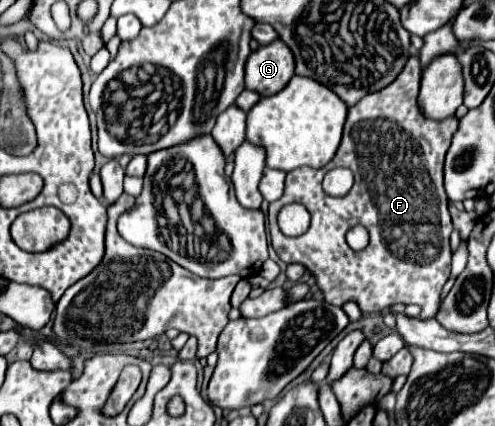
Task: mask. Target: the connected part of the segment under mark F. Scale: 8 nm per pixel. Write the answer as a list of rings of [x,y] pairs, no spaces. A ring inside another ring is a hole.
[[[411,56],[403,72],[387,88],[367,94],[355,106],[349,108],[345,132],[335,158],[325,168],[297,168],[285,178],[285,194],[269,206],[269,234],[271,246],[275,246],[277,256],[291,264],[301,262],[313,276],[325,300],[335,306],[343,306],[347,300],[355,300],[363,314],[381,312],[397,302],[419,304],[423,310],[419,318],[433,318],[439,310],[441,288],[449,278],[451,270],[451,250],[449,234],[453,230],[451,216],[447,210],[447,194],[443,190],[443,158],[451,144],[451,136],[457,130],[457,118],[435,122],[425,118],[417,106],[417,92],[421,80],[421,66],[417,56]],[[345,166],[355,174],[355,184],[343,198],[325,196],[321,180],[331,168]],[[287,204],[303,204],[311,214],[311,226],[303,236],[289,238],[279,230],[277,214]],[[353,226],[365,226],[369,230],[371,242],[365,250],[355,252],[349,248],[345,234]]]

